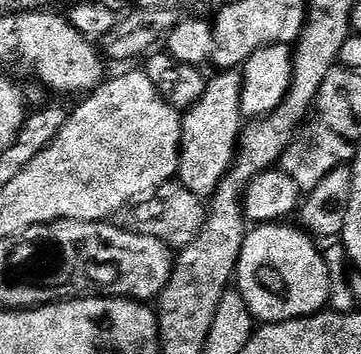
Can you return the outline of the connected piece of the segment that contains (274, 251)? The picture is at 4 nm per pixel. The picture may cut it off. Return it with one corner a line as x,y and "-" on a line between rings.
291,223
256,224
248,232
241,247
237,292
245,299
252,318
259,323
311,317
315,313
324,312
331,299
331,272
325,263
320,246
315,246
318,244
302,228
287,224

